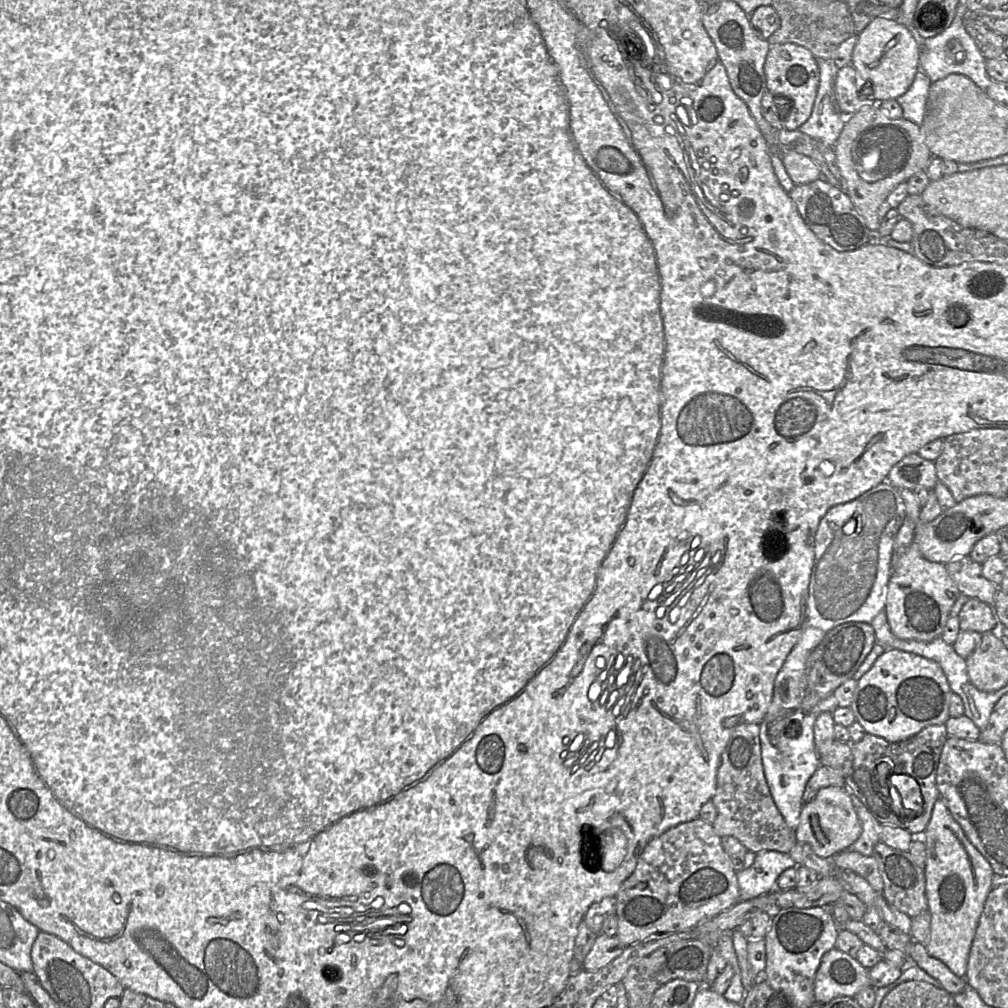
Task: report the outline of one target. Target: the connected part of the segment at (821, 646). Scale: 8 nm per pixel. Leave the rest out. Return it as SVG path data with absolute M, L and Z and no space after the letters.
M848 622L826 632L806 659L806 686L800 703L801 710L810 712L821 700L832 695L841 684L851 679L875 643L875 632L869 623Z

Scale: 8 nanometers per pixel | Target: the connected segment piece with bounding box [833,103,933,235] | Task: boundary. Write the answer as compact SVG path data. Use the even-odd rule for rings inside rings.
M878 104L846 116L845 125L833 146L843 178L842 190L874 235L880 227L879 206L899 184L907 182L920 171L926 172L933 157L924 142L920 126L904 118L888 117Z

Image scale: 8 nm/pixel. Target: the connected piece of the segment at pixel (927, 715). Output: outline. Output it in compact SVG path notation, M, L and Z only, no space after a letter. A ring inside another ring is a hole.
M886 649L858 681L849 707L867 734L898 742L925 727L945 724L950 718L951 694L947 677L937 662L910 652Z

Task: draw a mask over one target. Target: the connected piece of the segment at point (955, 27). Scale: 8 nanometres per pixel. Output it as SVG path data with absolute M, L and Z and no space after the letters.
M961 2L952 24L941 34L923 40L919 59L920 70L927 74L932 82L943 79L949 74L962 74L986 91L992 79L986 71L986 58L964 27L963 19L967 14L971 13L966 4Z

